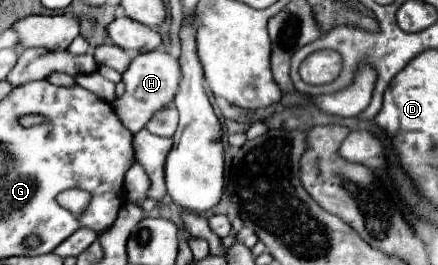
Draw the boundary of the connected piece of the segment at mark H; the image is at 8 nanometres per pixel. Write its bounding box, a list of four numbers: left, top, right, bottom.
[113,50,181,134]

